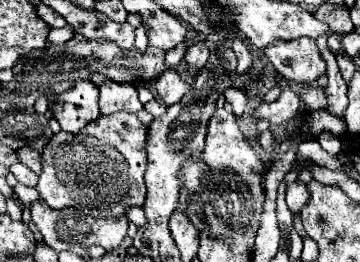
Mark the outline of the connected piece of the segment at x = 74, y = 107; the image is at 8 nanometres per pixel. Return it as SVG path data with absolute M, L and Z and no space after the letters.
M76 80L68 92L50 94L50 110L66 132L82 130L88 120L98 118L98 88L92 82Z

